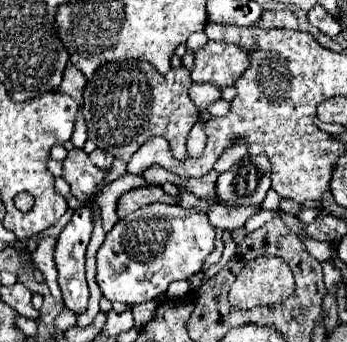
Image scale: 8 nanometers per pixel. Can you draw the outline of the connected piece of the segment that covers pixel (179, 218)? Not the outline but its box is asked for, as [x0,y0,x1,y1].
[97,203,215,303]

